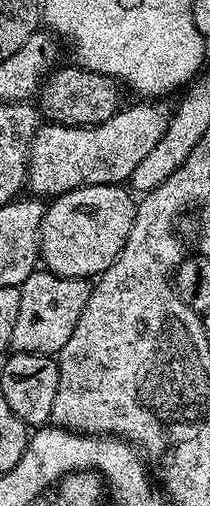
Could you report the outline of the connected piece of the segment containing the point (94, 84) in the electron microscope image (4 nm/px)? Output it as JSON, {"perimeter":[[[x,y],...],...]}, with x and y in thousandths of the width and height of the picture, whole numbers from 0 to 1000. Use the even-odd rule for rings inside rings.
{"perimeter":[[[329,126],[310,138],[281,138],[271,136],[181,178],[181,215],[214,235],[290,249],[462,249],[524,237],[524,229],[543,229],[557,217],[576,215],[581,170],[548,154],[357,126]]]}

